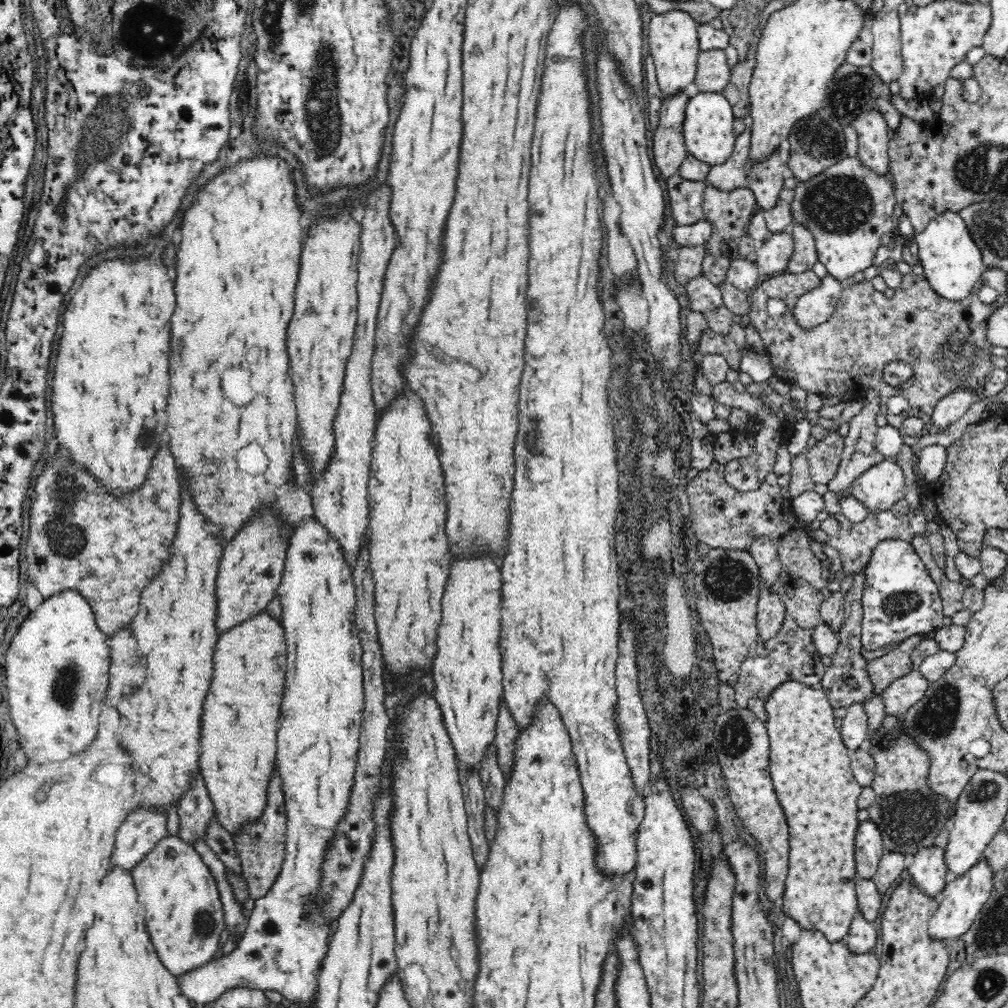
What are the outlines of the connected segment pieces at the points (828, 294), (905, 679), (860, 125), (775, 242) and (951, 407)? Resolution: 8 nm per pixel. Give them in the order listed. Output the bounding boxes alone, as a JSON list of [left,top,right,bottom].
[[792,275,845,328],[882,669,929,716],[852,109,889,174],[755,232,794,276],[930,387,977,433]]

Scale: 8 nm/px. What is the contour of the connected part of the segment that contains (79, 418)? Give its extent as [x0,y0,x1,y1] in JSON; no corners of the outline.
[50,256,176,498]

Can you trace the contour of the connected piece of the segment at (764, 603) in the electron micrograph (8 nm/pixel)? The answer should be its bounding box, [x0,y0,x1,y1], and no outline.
[757,587,787,642]

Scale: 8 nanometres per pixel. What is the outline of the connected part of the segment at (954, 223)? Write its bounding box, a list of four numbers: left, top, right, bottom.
[915,212,987,300]

